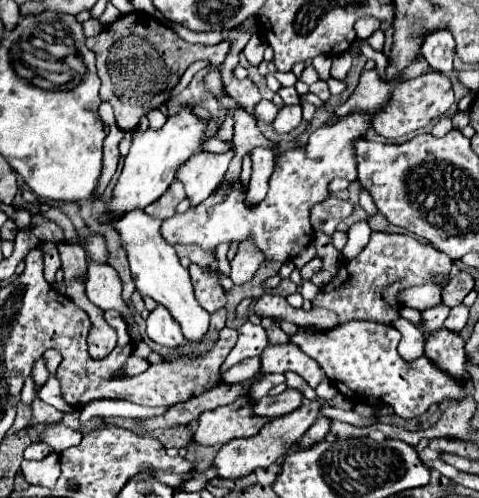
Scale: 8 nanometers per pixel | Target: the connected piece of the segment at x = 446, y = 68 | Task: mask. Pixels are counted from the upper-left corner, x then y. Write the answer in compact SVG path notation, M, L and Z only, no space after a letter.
M435 29L435 31L425 33L421 53L433 69L437 69L445 75L453 73L455 41L453 41L453 35L449 35L449 29Z

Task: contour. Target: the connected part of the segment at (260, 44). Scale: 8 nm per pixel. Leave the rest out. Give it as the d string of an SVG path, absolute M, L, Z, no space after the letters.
M253 35L253 37L249 39L249 43L245 45L243 53L245 53L245 57L247 57L247 61L249 61L251 65L259 65L261 59L263 59L263 51L265 51L265 47L267 47L265 37L261 37L261 35Z

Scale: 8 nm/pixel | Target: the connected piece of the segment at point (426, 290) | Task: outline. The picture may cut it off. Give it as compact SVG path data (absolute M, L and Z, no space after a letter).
M427 283L427 285L421 285L421 287L411 287L411 289L403 291L399 299L401 299L403 305L409 305L409 307L421 309L421 311L437 307L437 305L443 303L441 289L435 283Z

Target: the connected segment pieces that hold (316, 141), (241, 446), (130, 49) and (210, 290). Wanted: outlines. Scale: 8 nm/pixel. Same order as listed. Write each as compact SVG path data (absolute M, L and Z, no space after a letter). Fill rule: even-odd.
M369 111L349 113L341 123L313 131L305 147L295 147L277 155L267 197L257 205L247 205L247 187L241 183L241 179L233 183L223 179L221 187L217 187L209 199L201 201L201 205L165 219L161 227L163 237L171 245L199 245L209 255L215 253L219 243L239 245L245 239L251 239L253 245L265 253L267 261L287 263L295 259L313 241L313 229L309 221L311 207L331 197L329 183L337 177L357 179L357 163L351 141L363 137L363 133L371 127L373 115L375 113Z
M337 393L335 397L331 399L313 399L313 401L307 401L303 403L299 409L295 409L293 413L287 413L285 417L277 417L273 421L269 421L255 437L247 437L247 439L231 439L227 441L219 453L215 455L213 459L213 465L217 467L217 475L219 477L229 477L229 479L237 479L237 477L243 477L243 475L249 475L251 471L255 471L257 467L269 467L271 463L275 463L279 457L283 457L289 449L291 443L295 443L297 439L301 439L307 429L315 423L317 415L321 413L321 407L323 403L331 405L331 407L337 407L337 409L345 409L345 411L351 411L353 409L353 403L347 401L345 395Z
M131 11L107 25L99 35L85 41L87 47L97 55L101 99L111 103L111 107L115 109L115 121L121 129L133 131L141 115L161 107L167 101L171 87L179 81L179 77L191 63L209 61L211 65L221 65L229 51L227 41L221 41L215 47L207 47L191 45L177 37L177 45L173 45L173 35L175 33L159 19L153 19L151 15L141 11ZM129 93L153 93L153 97L149 97L149 101L129 101Z
M191 265L189 273L191 273L195 297L197 297L201 307L205 307L209 313L225 307L225 303L227 303L225 293L223 293L221 283L219 283L219 279L215 275L203 273L203 269L199 265Z

